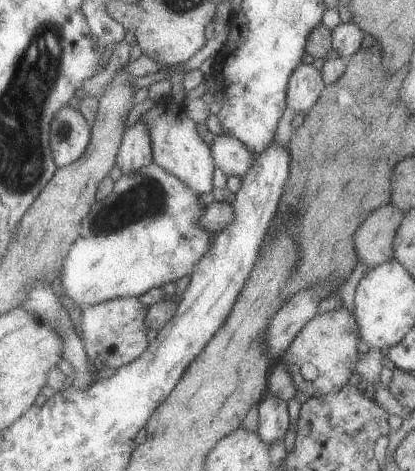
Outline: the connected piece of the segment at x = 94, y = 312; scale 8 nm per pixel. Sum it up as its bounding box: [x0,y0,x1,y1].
[80,297,153,369]

